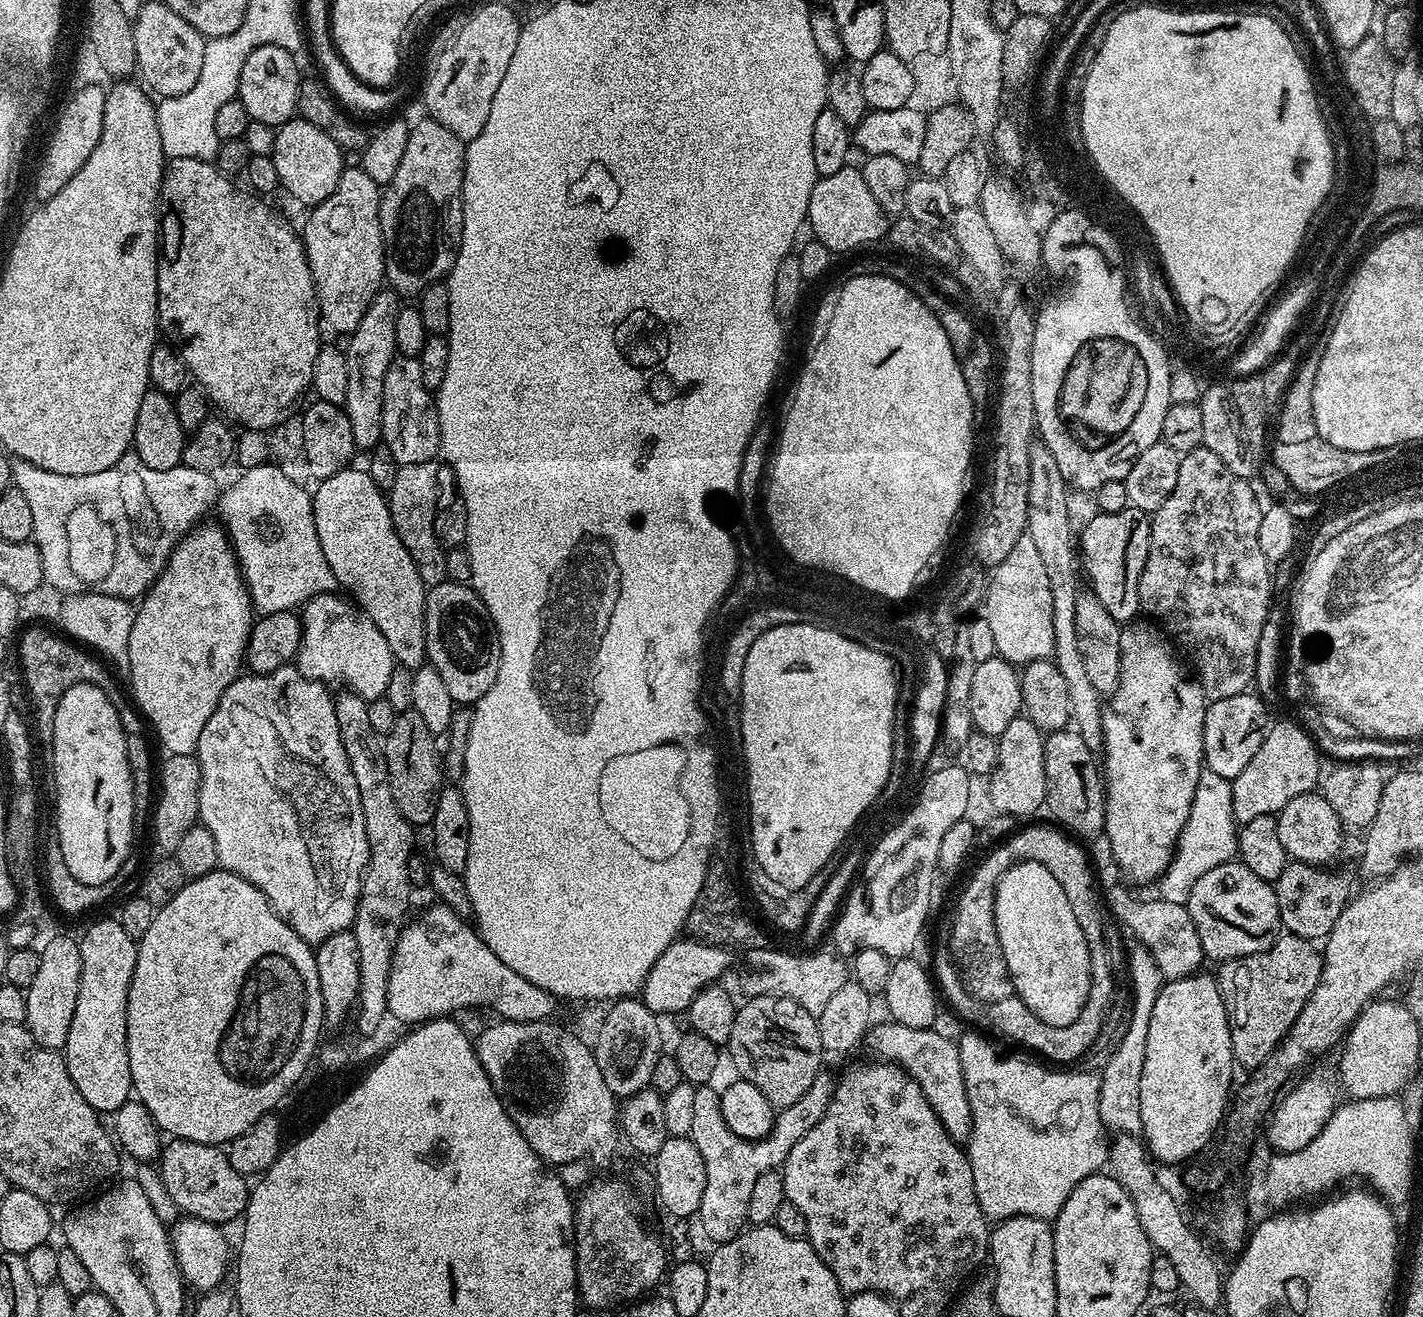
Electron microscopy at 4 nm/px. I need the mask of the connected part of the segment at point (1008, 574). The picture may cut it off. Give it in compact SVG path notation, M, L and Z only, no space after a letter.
M1027 534L1014 542L1010 554L1002 558L997 568L991 569L983 610L982 618L994 634L997 656L1017 666L1051 657L1054 650L1054 602L1050 582L1046 582L1046 570L1042 570L1042 558L1038 558L1038 549Z

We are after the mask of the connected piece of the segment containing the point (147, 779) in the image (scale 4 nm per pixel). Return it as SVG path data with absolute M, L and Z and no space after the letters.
M28 626L18 636L20 664L24 667L24 684L28 687L29 694L32 695L33 706L36 707L35 727L38 732L52 732L54 710L58 706L62 694L66 694L66 690L70 690L70 686L93 684L101 688L110 698L114 710L118 710L118 718L124 727L124 735L128 737L128 765L132 771L132 796L136 800L137 813L143 814L144 811L147 813L154 804L154 764L152 768L152 752L148 749L148 740L146 737L140 736L143 734L144 728L146 732L146 724L141 713L134 707L133 701L126 695L125 689L123 692L116 685L115 678L99 664L100 660L91 651L85 650L79 643L73 642L63 635L55 636L54 633L47 632L44 628L47 627Z

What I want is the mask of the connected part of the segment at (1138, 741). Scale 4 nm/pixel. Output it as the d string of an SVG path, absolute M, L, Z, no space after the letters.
M1128 622L1121 627L1120 687L1111 693L1112 705L1103 709L1102 775L1106 810L1103 835L1108 836L1108 848L1117 866L1130 879L1148 884L1151 880L1152 883L1159 881L1176 855L1176 844L1186 826L1186 818L1190 818L1198 778L1206 771L1203 734L1206 697L1199 683L1184 673L1173 641L1155 623L1140 623Z

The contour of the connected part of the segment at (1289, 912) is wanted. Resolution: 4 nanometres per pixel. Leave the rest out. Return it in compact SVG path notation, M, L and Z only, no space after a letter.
M1290 862L1274 881L1278 898L1278 914L1285 933L1313 942L1323 941L1334 930L1334 922L1348 905L1348 880L1336 870L1325 870L1315 864Z

